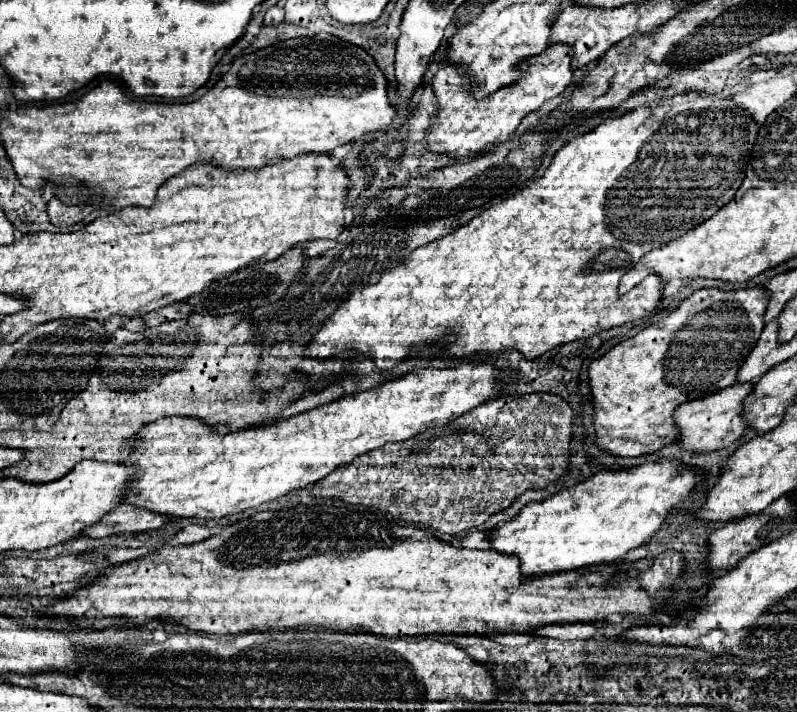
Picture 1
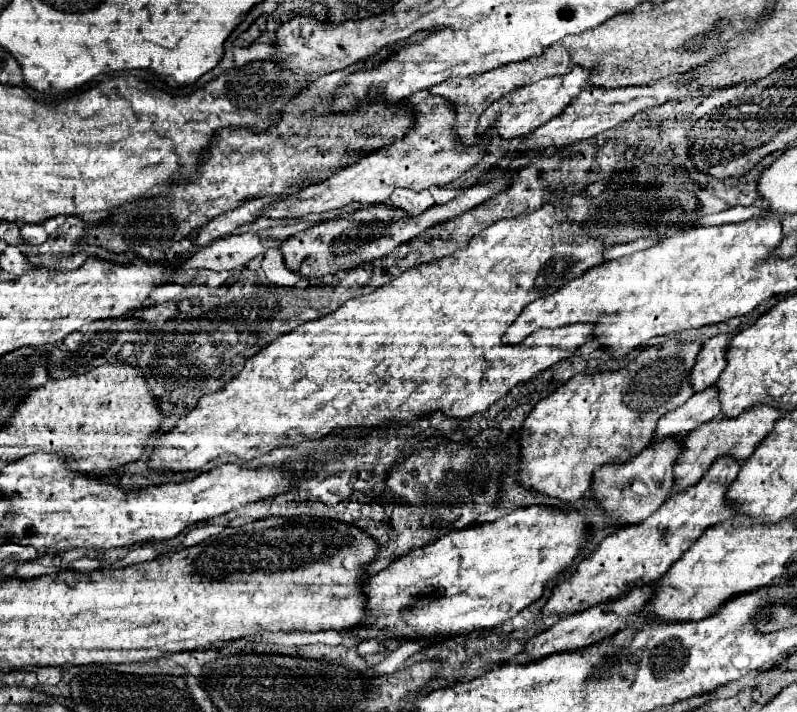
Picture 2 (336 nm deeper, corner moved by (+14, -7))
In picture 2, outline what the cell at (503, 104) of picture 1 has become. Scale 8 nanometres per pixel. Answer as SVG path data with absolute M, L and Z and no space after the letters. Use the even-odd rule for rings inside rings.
M419 90L411 94L407 100L403 98L403 104L415 108L417 114L415 114L413 126L401 140L361 158L353 166L337 172L333 178L321 184L309 186L299 194L293 194L287 198L279 198L277 202L269 204L259 214L259 218L303 218L307 214L321 214L327 210L343 208L353 202L361 206L383 204L385 200L389 200L395 188L409 188L409 190L421 192L431 186L445 186L455 178L459 178L461 174L465 174L467 170L471 170L483 158L481 156L485 148L483 140L479 140L475 146L469 146L469 148L459 146L451 130L451 124L455 122L455 114L449 102L445 102L443 98L431 96L427 90Z

